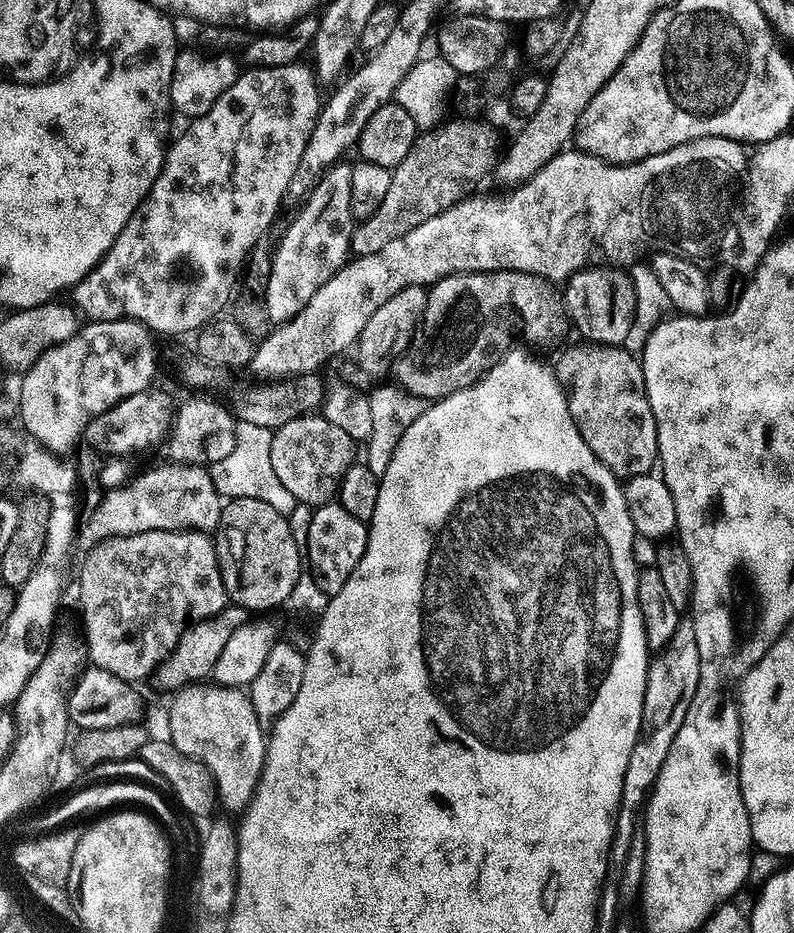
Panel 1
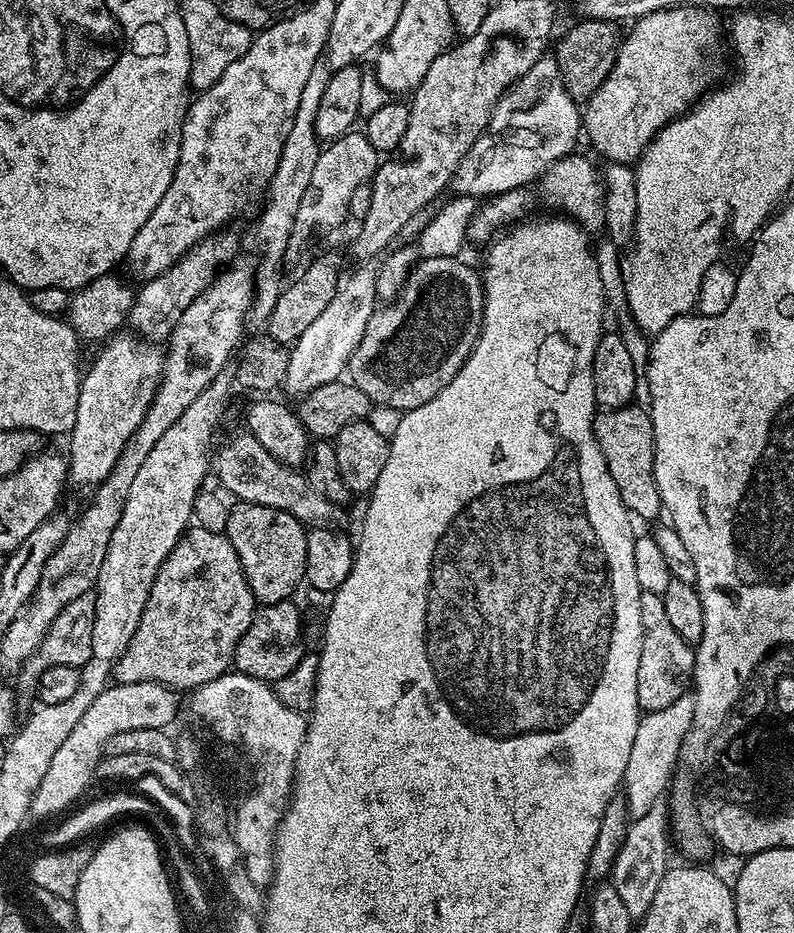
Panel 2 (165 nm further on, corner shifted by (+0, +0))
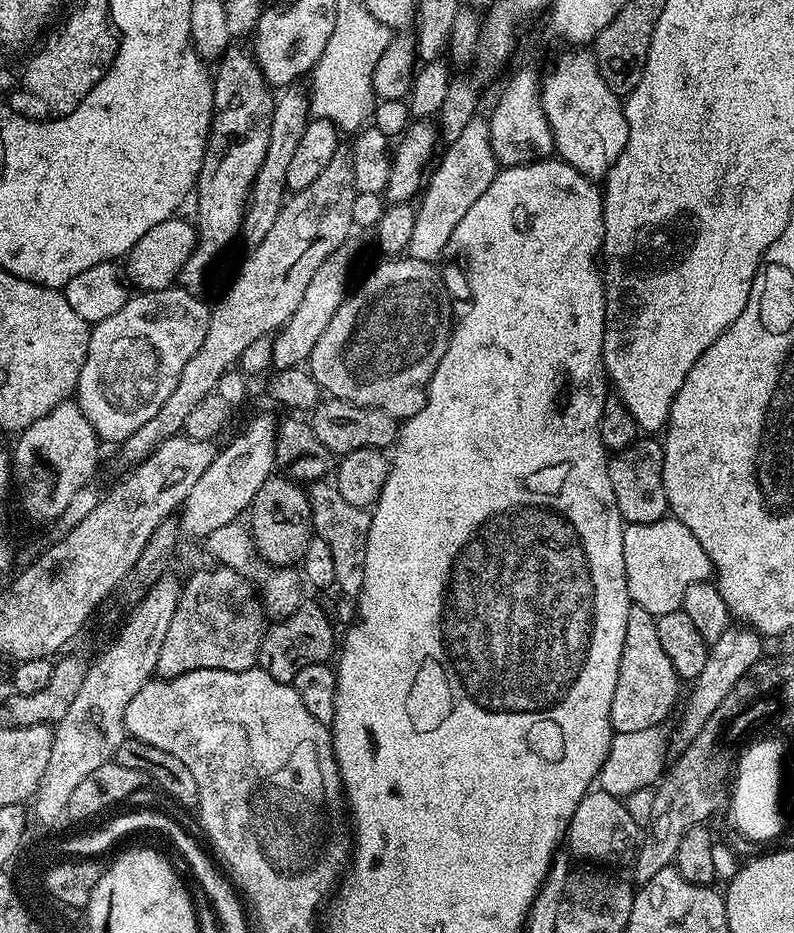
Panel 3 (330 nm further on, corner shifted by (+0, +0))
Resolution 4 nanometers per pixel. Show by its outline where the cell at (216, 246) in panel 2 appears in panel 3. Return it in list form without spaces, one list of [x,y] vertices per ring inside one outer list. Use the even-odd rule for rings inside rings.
[[[233,46],[225,50],[214,68],[212,82],[212,125],[208,131],[208,145],[202,158],[202,170],[196,179],[194,189],[194,201],[200,211],[198,219],[198,239],[196,248],[192,252],[184,271],[183,279],[200,280],[208,272],[208,267],[216,260],[216,255],[223,248],[228,248],[232,243],[237,243],[240,227],[244,221],[244,207],[248,205],[248,195],[252,189],[254,178],[258,170],[262,168],[262,158],[266,158],[266,146],[270,146],[270,122],[274,114],[273,89],[268,79],[262,74],[262,70],[256,64],[255,55],[248,52],[244,46]]]

